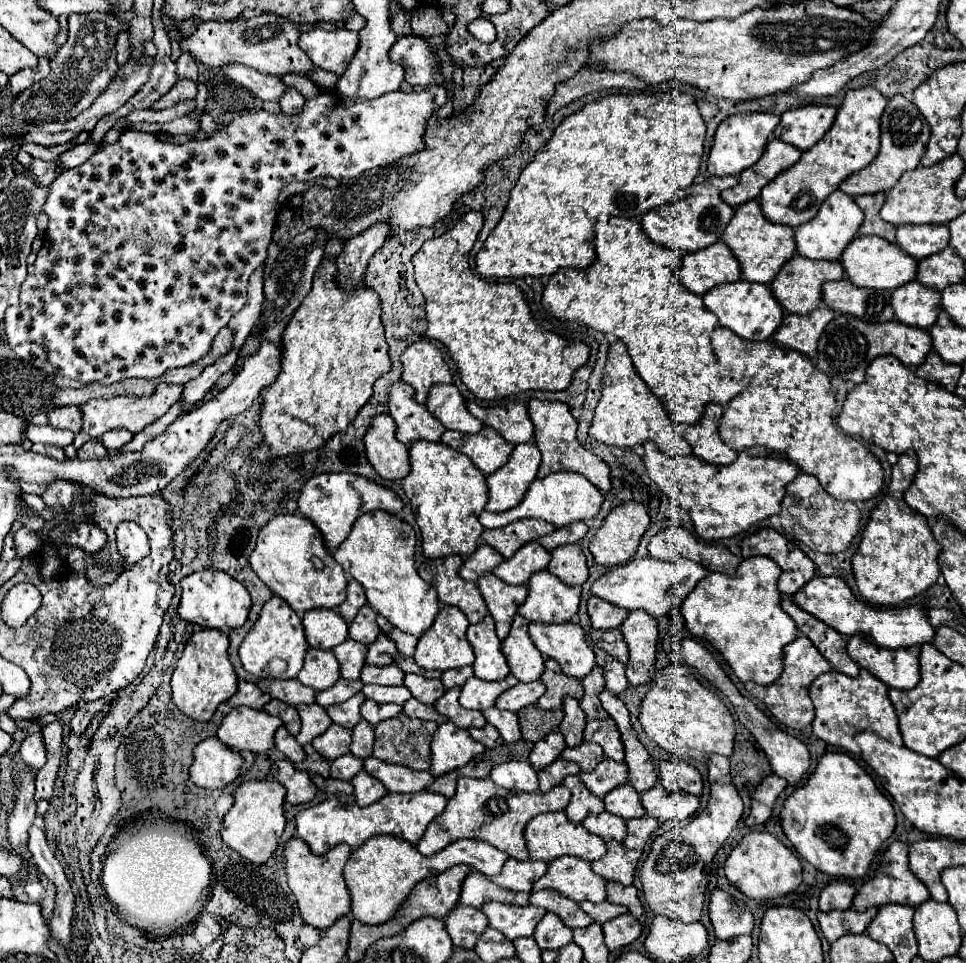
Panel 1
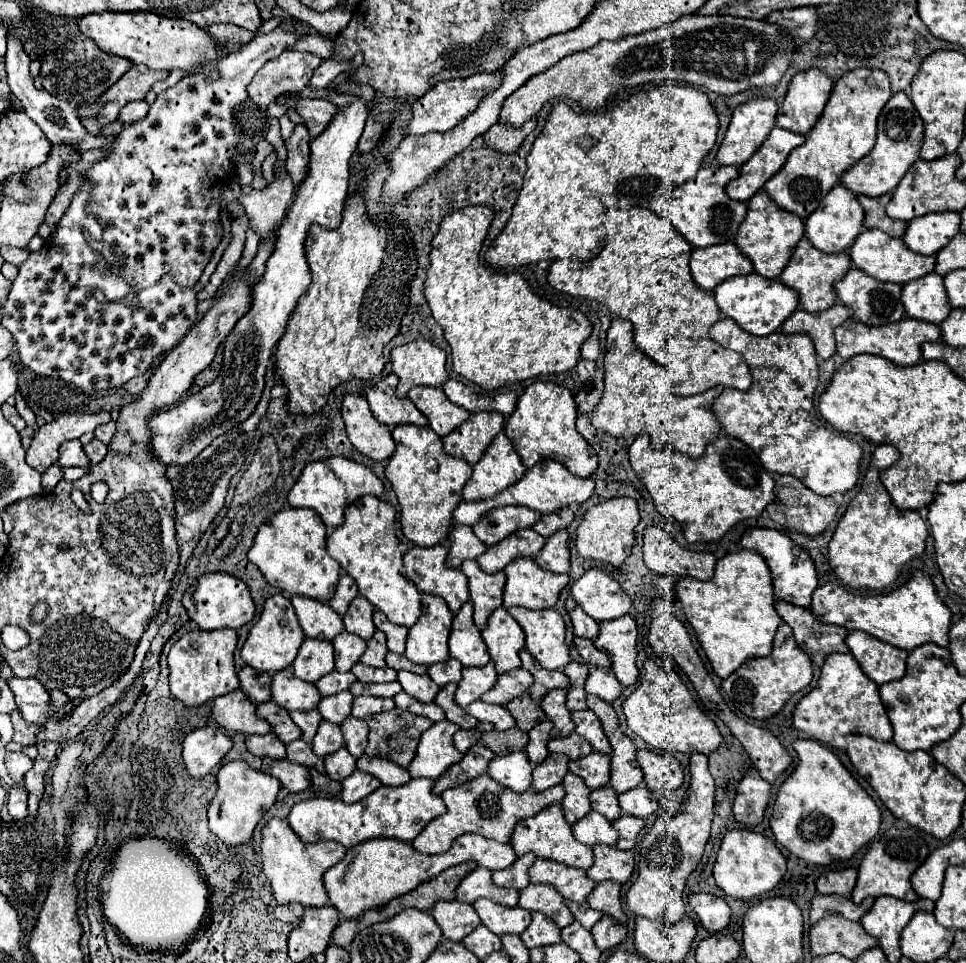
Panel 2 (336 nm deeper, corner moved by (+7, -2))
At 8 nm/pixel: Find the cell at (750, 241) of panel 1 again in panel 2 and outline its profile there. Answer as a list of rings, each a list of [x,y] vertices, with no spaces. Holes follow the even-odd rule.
[[[758,190],[750,200],[748,200],[748,214],[744,222],[738,228],[736,234],[736,246],[738,250],[748,256],[754,264],[754,272],[758,272],[764,278],[778,278],[790,260],[796,244],[804,236],[804,220],[796,218],[794,214],[788,214],[786,210],[780,210],[764,190]]]

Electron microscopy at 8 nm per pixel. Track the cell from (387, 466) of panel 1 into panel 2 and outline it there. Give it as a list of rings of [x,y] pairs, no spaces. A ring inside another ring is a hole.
[[[344,396],[342,418],[346,422],[346,434],[358,452],[378,462],[384,462],[394,454],[396,446],[390,430],[376,422],[364,396]]]

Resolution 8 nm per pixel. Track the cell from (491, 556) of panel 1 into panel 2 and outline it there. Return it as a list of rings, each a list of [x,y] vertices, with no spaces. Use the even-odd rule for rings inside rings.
[[[454,524],[448,534],[448,540],[450,540],[450,554],[446,558],[446,564],[450,568],[460,568],[464,560],[476,560],[480,554],[486,552],[484,542],[480,542],[476,534],[472,534],[472,528],[468,526]]]

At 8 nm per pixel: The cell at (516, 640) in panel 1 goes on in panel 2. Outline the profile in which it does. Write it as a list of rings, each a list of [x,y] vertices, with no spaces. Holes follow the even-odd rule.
[[[506,608],[492,612],[486,630],[482,630],[482,638],[490,650],[498,674],[506,674],[522,666],[518,654],[524,648],[524,632]]]

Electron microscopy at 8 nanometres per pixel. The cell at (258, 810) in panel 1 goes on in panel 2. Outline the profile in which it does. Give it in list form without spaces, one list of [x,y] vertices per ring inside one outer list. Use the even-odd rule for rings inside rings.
[[[228,762],[218,770],[218,792],[208,806],[208,826],[210,830],[228,846],[246,844],[252,840],[252,832],[260,818],[276,802],[280,782],[270,774],[250,768],[246,762]]]

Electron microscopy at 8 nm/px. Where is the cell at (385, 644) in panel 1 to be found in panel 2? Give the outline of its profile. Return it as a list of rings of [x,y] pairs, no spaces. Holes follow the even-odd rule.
[[[376,630],[374,636],[368,640],[368,648],[366,652],[362,654],[360,662],[368,664],[368,666],[374,666],[374,668],[384,668],[386,662],[384,662],[384,656],[386,656],[386,638],[384,638],[384,632]]]

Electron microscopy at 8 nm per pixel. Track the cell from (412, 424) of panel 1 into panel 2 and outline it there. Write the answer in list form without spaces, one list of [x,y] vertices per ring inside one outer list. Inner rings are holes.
[[[388,374],[376,386],[366,390],[366,400],[374,412],[374,418],[388,428],[396,428],[398,424],[428,426],[428,418],[412,406],[410,398],[396,396],[396,384],[396,374]]]

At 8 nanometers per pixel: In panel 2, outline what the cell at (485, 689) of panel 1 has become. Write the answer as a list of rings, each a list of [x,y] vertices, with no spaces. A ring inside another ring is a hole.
[[[494,662],[486,664],[484,668],[464,668],[462,674],[464,676],[462,676],[458,690],[456,690],[456,704],[462,708],[466,708],[470,702],[478,700],[498,680],[498,674],[494,670]]]

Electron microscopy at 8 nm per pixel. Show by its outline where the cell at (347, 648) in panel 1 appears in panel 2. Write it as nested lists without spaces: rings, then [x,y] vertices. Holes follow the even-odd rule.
[[[350,632],[338,634],[332,640],[332,644],[334,644],[334,660],[338,672],[350,672],[350,668],[360,660],[360,656],[366,650],[366,642]]]

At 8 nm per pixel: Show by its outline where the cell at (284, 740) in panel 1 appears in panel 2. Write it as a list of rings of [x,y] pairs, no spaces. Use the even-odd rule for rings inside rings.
[[[268,732],[264,736],[256,736],[256,734],[248,736],[246,746],[248,746],[248,752],[252,752],[254,756],[270,756],[274,760],[286,758],[286,746],[278,740],[274,732]]]

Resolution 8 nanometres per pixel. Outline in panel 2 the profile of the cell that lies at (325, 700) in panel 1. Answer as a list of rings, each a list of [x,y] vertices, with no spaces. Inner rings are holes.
[[[332,670],[330,674],[326,674],[324,678],[320,678],[316,682],[316,688],[320,690],[322,698],[326,698],[326,696],[334,696],[334,694],[338,694],[342,690],[348,690],[354,682],[356,682],[356,678],[354,678],[352,672],[344,672],[342,674],[338,670]]]

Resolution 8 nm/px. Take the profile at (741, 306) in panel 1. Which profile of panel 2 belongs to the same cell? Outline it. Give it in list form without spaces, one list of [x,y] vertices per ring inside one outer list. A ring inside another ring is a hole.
[[[756,272],[724,280],[720,286],[716,286],[714,298],[724,316],[732,318],[740,328],[754,336],[770,336],[776,332],[798,306],[798,294],[792,288],[784,286],[778,280],[766,280]]]

